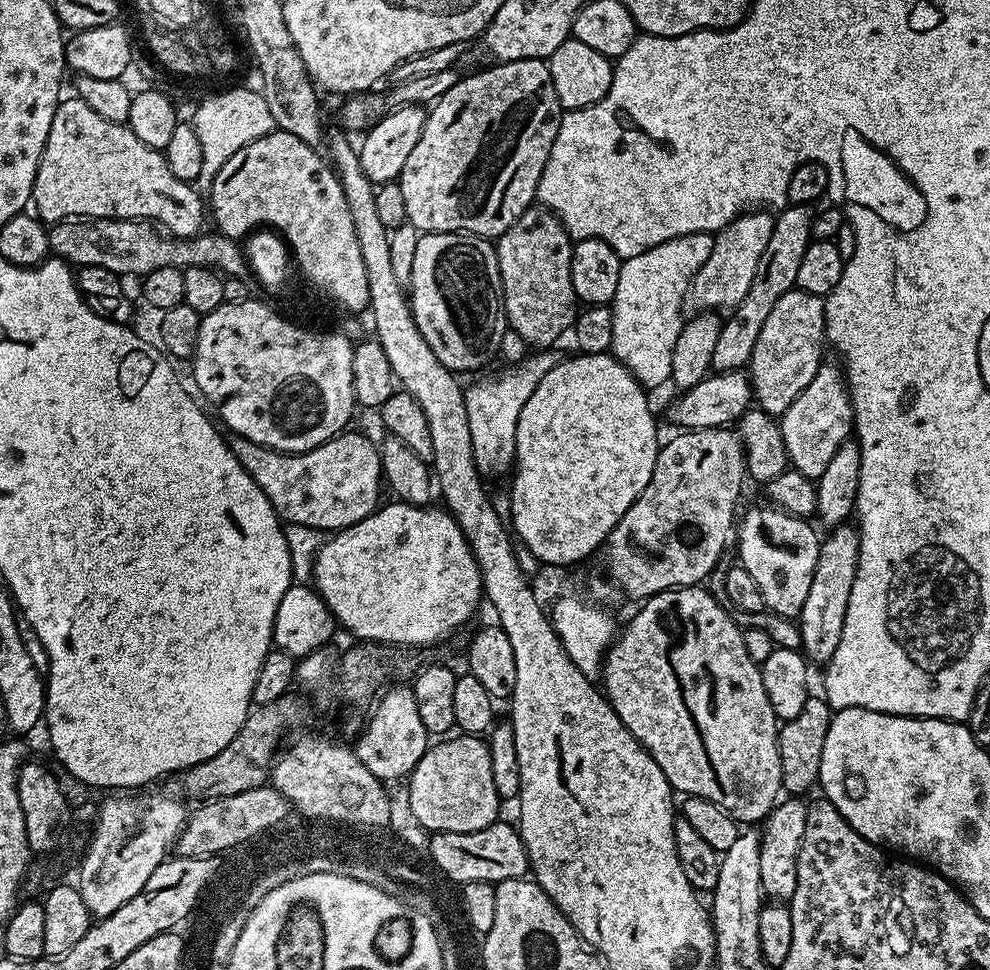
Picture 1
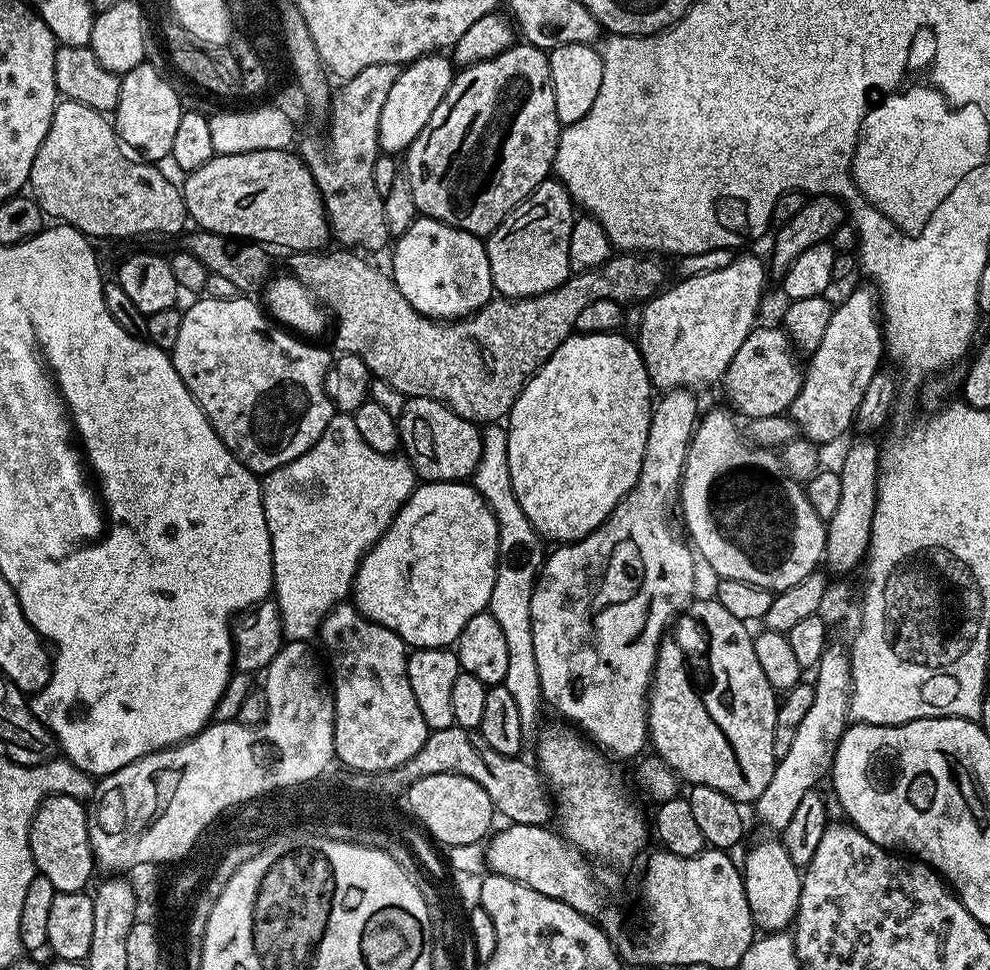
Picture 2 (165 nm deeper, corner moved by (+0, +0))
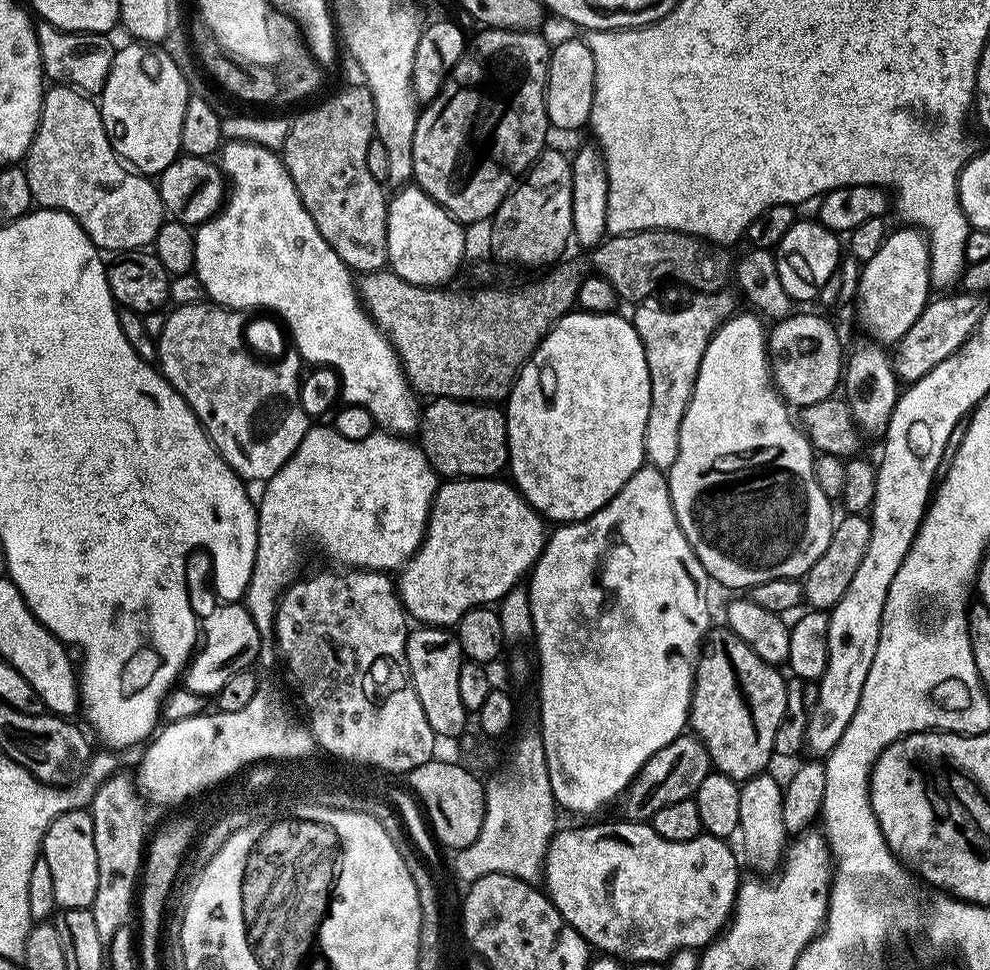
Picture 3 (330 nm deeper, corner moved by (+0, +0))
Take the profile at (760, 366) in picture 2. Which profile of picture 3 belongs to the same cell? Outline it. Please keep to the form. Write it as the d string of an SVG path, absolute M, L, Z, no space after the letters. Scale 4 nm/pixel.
M797 311L771 325L768 332L768 359L780 396L785 404L799 410L837 395L844 374L846 348L840 345L840 336L826 317Z

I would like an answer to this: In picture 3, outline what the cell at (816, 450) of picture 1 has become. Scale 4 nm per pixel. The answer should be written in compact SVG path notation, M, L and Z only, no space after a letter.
M900 226L900 229L889 231L888 237L882 242L882 250L874 254L874 258L863 261L859 269L860 283L855 298L855 303L860 304L860 316L868 327L868 332L873 341L881 346L894 346L918 322L922 310L930 302L928 291L934 287L932 267L930 266L930 250L928 238L915 226Z

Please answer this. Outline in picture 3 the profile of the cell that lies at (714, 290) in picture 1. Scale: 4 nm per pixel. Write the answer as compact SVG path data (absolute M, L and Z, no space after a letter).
M728 291L697 295L696 301L685 308L651 308L651 303L640 302L635 305L636 313L631 313L632 325L636 327L644 347L652 383L650 418L646 422L644 435L644 458L651 467L667 470L674 466L678 458L680 423L692 397L698 366L702 362L702 354L706 354L708 339L738 308L735 294Z

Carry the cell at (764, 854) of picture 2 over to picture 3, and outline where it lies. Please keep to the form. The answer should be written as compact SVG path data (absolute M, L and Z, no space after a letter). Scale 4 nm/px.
M765 770L758 776L751 776L749 780L740 784L738 798L738 829L739 839L744 839L744 856L757 868L757 873L772 874L781 867L786 845L790 834L786 830L786 822L782 822L782 802L784 789L781 781L771 776L771 771Z

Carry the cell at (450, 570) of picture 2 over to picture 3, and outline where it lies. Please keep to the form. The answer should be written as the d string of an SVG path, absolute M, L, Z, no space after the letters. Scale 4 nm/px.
M452 478L441 483L432 500L428 531L424 533L420 549L399 573L400 580L398 576L398 591L405 612L421 625L448 630L459 624L471 608L495 605L531 573L548 541L549 533L546 528L544 532L544 527L540 513L526 503L507 479Z

